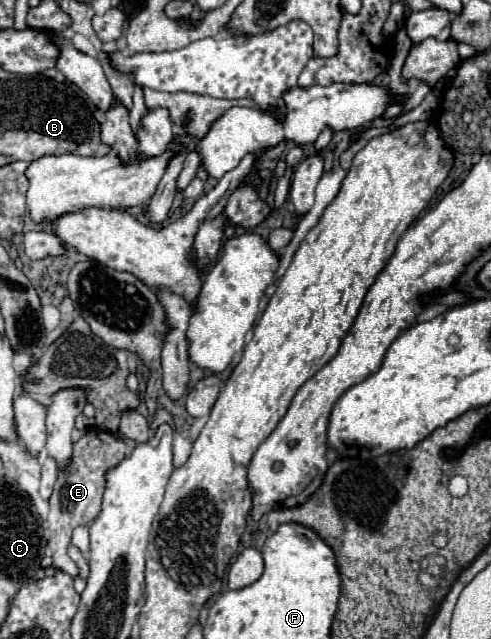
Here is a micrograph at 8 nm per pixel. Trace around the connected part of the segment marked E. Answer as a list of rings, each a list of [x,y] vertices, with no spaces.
[[[90,428],[76,444],[72,452],[70,464],[66,464],[56,478],[54,492],[50,496],[50,514],[48,514],[48,528],[52,530],[52,558],[54,558],[54,568],[68,572],[70,576],[78,574],[78,566],[74,560],[68,556],[68,546],[70,546],[70,536],[72,530],[80,524],[90,524],[102,504],[102,488],[104,488],[104,474],[106,468],[112,468],[118,464],[118,460],[124,458],[124,440],[116,438],[112,432],[102,430],[102,428]]]

